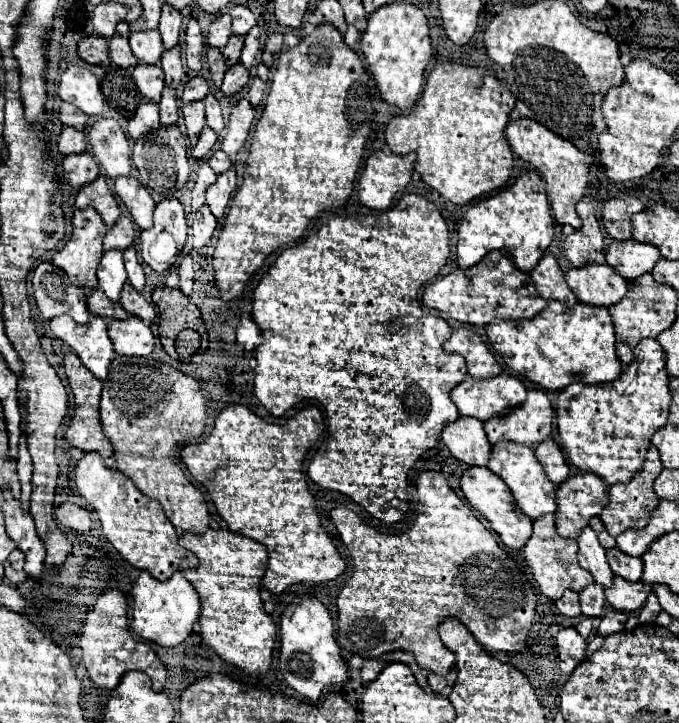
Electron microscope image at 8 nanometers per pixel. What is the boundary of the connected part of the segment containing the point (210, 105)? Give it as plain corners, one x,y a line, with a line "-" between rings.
209,93
205,99
205,117
207,117
207,127
211,127
215,133
223,133
225,123
223,123
223,115
221,115
221,107
219,101

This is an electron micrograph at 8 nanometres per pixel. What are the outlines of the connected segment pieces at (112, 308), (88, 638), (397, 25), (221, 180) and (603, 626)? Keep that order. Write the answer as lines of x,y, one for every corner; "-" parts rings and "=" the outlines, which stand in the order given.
93,289
87,299
87,309
103,319
127,319
127,313
119,303
109,303
101,289
=
107,589
95,597
95,603
91,609
85,611
87,615
79,615
79,625
81,625
81,639
79,647
83,651
83,665
89,673
89,677
95,681
97,687
101,689
113,689
115,683
119,683
121,675
127,671
143,671
151,677
153,681
153,691
161,691
167,669
151,649
151,645
143,643
131,633
129,621
127,621
127,599
123,591
119,589
=
405,1
389,3
389,7
379,7
367,19
367,31
361,37
361,51
377,83
381,99
399,107
401,111
411,109
423,89
423,73
433,53
429,25
423,11
=
229,169
225,175
219,175
217,181
207,189
207,207
211,209
211,213
221,219
225,215
227,203
231,199
231,193
237,187
237,177
235,177
235,169
=
609,611
609,613
601,619
597,633
599,633
601,637
619,633
619,631
625,629
625,621
627,621
627,615
625,615
625,613
621,613
621,611

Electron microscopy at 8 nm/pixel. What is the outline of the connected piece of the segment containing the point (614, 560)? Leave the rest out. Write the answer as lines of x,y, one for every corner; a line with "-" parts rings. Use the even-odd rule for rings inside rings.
617,549
607,551
609,565
615,575
621,575
625,581
639,581
643,573
643,561
639,557
629,557

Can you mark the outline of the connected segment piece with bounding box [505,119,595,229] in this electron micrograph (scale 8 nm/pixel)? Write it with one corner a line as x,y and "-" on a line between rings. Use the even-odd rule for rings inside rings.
517,119
511,121
507,125
507,139
511,143
511,149
527,163
531,163
541,177
547,183
547,199
553,211
553,217
559,225
571,225
573,229
581,227
581,219
575,211
575,205
579,203
579,199
585,195
587,191
587,175
589,175
589,167
595,163
595,157
589,153
579,151
571,141
561,139
557,135
553,135
549,129
541,127
539,123
531,121
531,119

